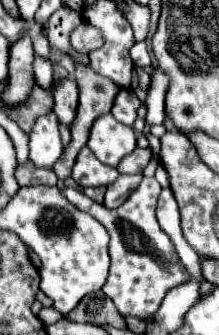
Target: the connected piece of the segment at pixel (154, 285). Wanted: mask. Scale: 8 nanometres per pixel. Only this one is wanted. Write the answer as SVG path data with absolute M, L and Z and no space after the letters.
M155 177L143 179L139 187L127 197L127 201L117 209L107 209L105 205L97 205L89 197L85 197L83 191L73 187L65 187L61 193L77 209L93 215L111 235L111 243L109 243L111 267L103 291L115 303L119 313L147 319L151 313L159 309L165 293L171 287L181 285L189 279L187 269L183 267L181 259L175 255L175 247L169 235L165 235L159 227L155 209L157 209L161 185L157 183Z

